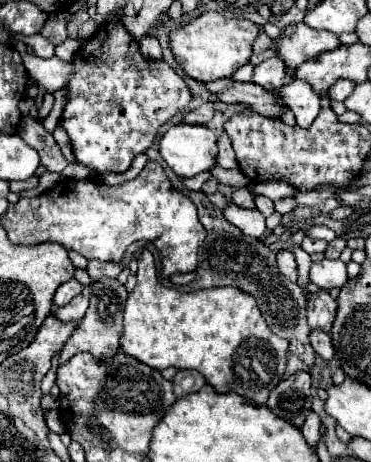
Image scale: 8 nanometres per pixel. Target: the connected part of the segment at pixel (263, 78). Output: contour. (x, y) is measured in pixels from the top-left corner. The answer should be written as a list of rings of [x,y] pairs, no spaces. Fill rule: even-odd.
[[[269,57],[265,61],[261,61],[251,77],[251,83],[261,85],[263,89],[279,89],[285,83],[285,67],[283,61],[279,61],[279,57]]]

